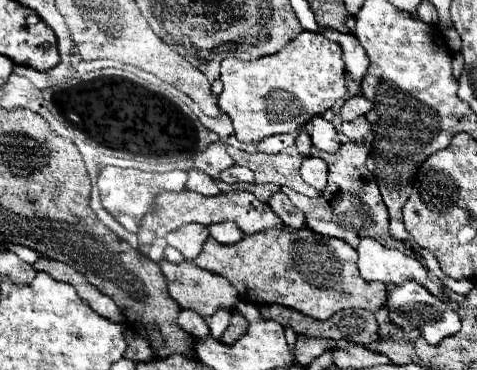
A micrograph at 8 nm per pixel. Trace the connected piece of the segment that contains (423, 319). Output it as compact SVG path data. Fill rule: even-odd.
M415 281L389 283L387 285L387 303L385 303L385 307L389 311L389 321L391 323L395 323L405 333L409 333L413 329L419 329L423 339L429 345L437 345L441 339L445 339L449 335L455 335L461 329L459 315L453 309L449 309L449 305L445 301L431 295L423 285L419 285Z

